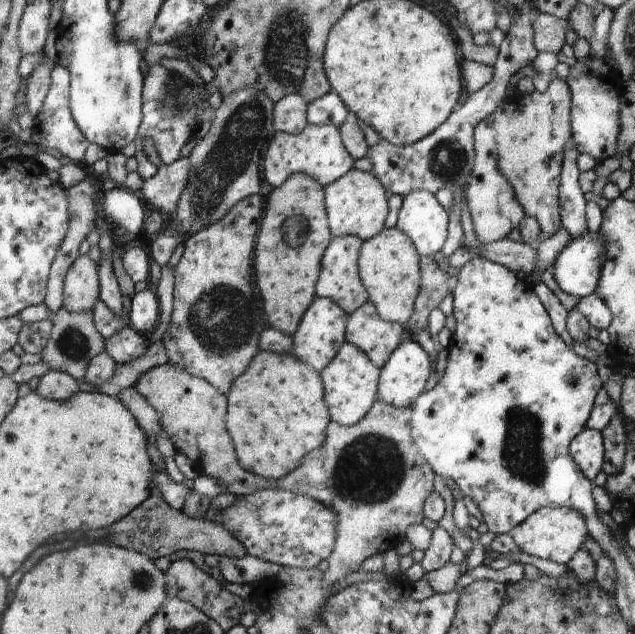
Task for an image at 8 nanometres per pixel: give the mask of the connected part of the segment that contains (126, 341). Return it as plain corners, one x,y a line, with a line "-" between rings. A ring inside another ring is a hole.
131,325
120,329
106,341
106,352
117,364
130,363
133,359
138,359
149,346
149,341
144,335
134,331

